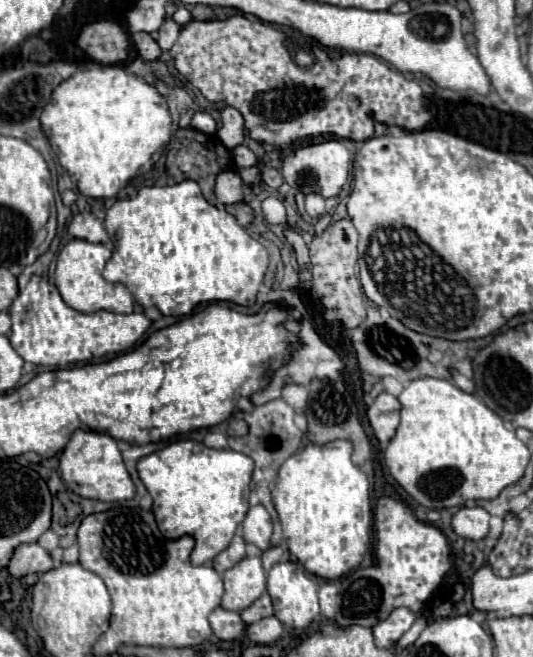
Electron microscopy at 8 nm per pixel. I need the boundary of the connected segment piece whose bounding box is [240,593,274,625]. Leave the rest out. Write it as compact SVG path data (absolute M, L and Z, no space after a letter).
M264 593L258 601L254 601L248 609L244 609L240 615L242 615L242 621L244 623L254 623L254 621L260 621L260 619L264 619L264 617L270 617L274 613L274 609L272 609L272 601L270 601L270 595L268 593Z

